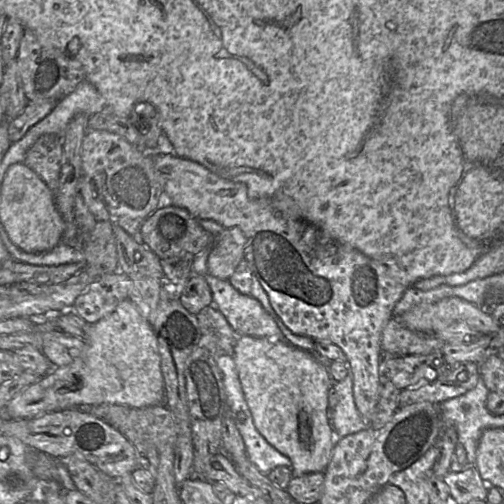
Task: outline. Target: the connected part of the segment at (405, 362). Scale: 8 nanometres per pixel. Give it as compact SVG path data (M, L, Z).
M439 351L408 356L387 356L382 353L381 376L386 376L402 390L430 383L453 366Z

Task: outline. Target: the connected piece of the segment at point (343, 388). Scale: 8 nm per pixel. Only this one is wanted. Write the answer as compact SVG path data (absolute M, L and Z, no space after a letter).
M347 369L348 373L343 381L335 380L329 373L330 384L334 386L338 393L338 403L331 413L332 428L337 441L347 435L367 429L368 422L359 413L353 392L354 377L352 369Z

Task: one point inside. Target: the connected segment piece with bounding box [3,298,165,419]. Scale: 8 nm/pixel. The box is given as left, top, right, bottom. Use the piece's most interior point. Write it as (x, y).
(121, 365)

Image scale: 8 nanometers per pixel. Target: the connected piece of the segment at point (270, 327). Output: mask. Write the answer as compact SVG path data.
M197 219L199 224L213 236L213 240L203 250L194 255L193 273L205 277L210 286L212 301L210 306L215 306L226 318L229 325L237 336L257 336L265 337L274 341L287 341L286 337L278 327L272 316L264 309L261 303L251 295L243 295L237 291L229 280L222 280L212 276L208 272L207 261L210 251L218 235L224 231L224 227L211 219Z

